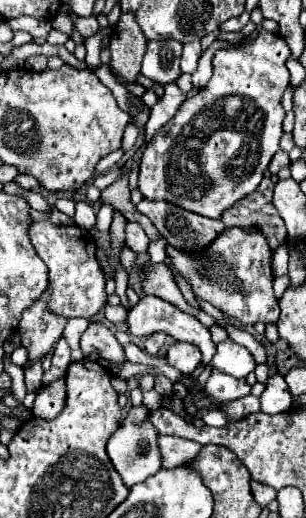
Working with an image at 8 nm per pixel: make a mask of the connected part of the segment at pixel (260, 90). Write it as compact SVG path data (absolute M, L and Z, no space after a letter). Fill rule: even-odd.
M262 31L250 45L218 51L212 59L214 75L208 85L182 103L174 119L156 133L154 141L142 155L138 191L144 195L144 199L164 199L186 211L220 219L226 209L250 195L260 185L272 155L280 149L278 141L282 137L282 119L286 115L280 99L290 83L290 73L284 65L288 57L290 49L286 41L270 31Z

